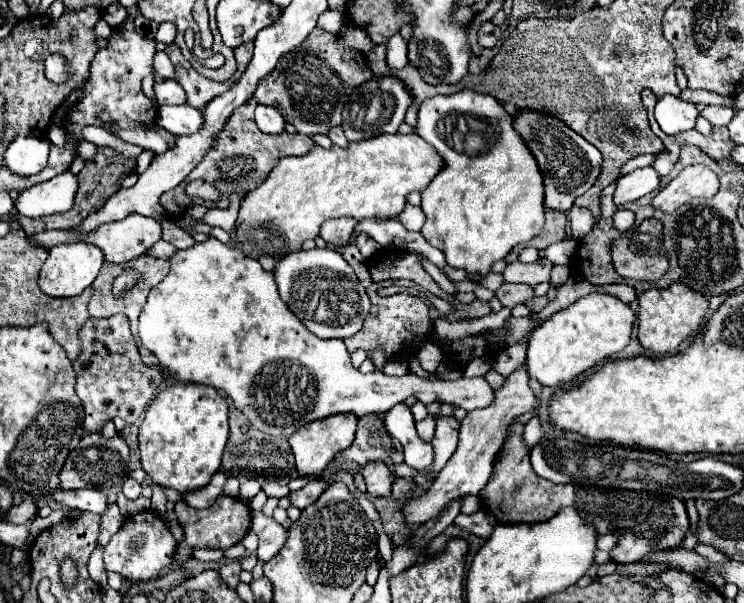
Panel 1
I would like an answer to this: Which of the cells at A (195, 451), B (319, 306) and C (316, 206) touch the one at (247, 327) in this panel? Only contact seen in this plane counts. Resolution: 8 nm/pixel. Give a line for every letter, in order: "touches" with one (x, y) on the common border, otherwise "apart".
A: touches (206, 385)
B: touches (296, 315)
C: touches (251, 257)

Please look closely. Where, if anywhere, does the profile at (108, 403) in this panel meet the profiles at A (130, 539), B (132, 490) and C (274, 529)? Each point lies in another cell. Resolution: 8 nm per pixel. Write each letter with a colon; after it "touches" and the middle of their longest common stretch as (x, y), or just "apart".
A: apart
B: apart
C: apart

